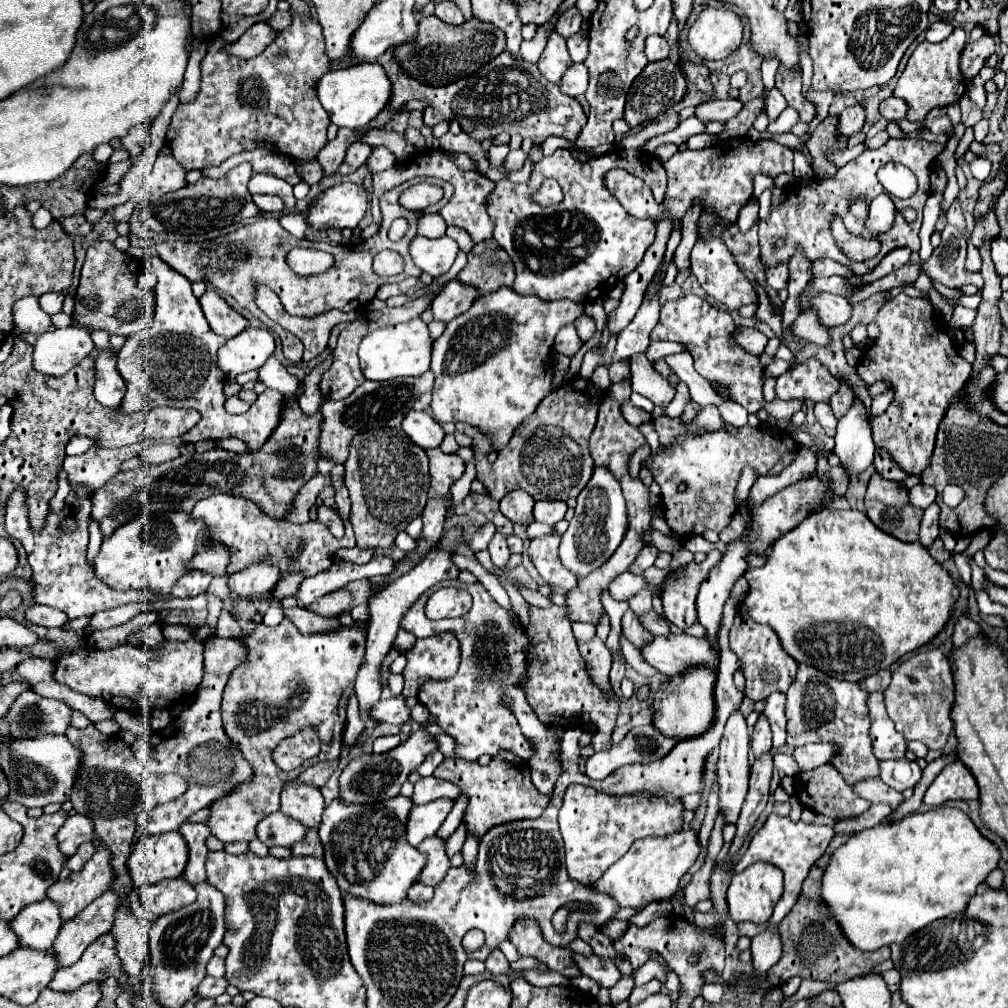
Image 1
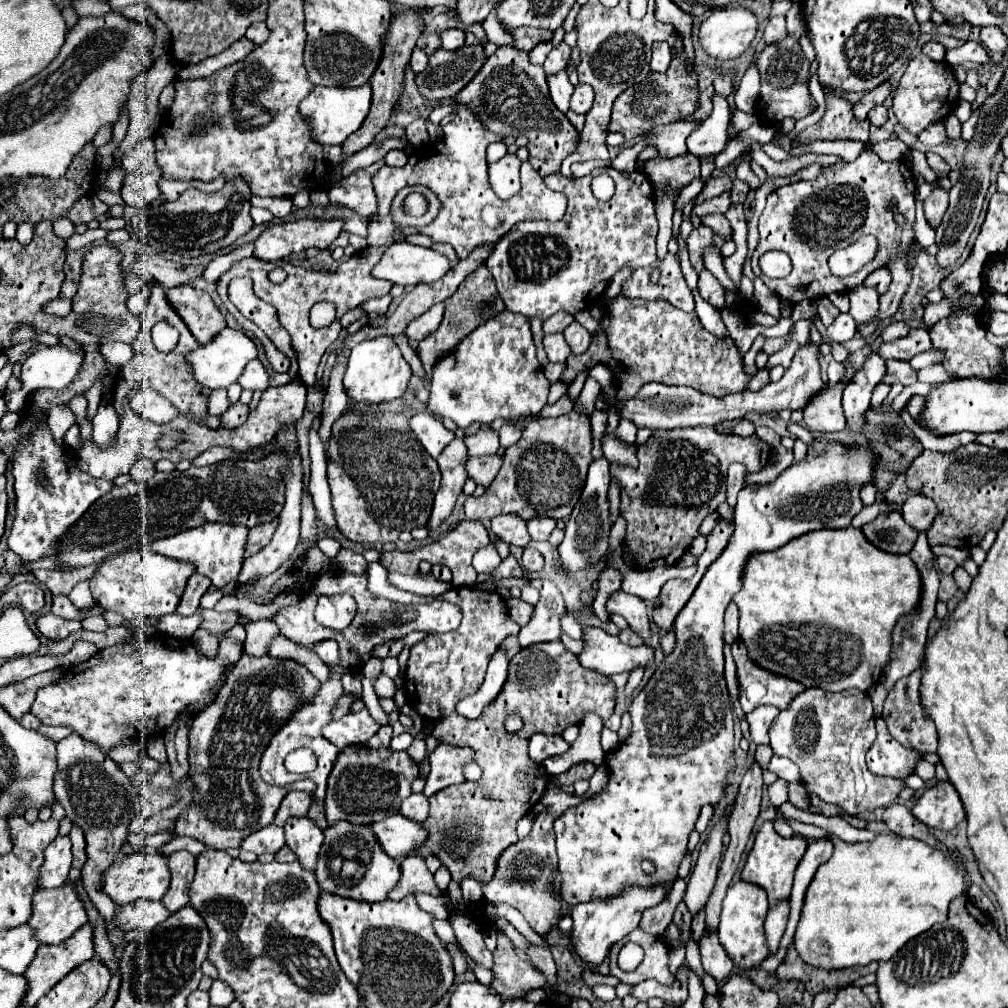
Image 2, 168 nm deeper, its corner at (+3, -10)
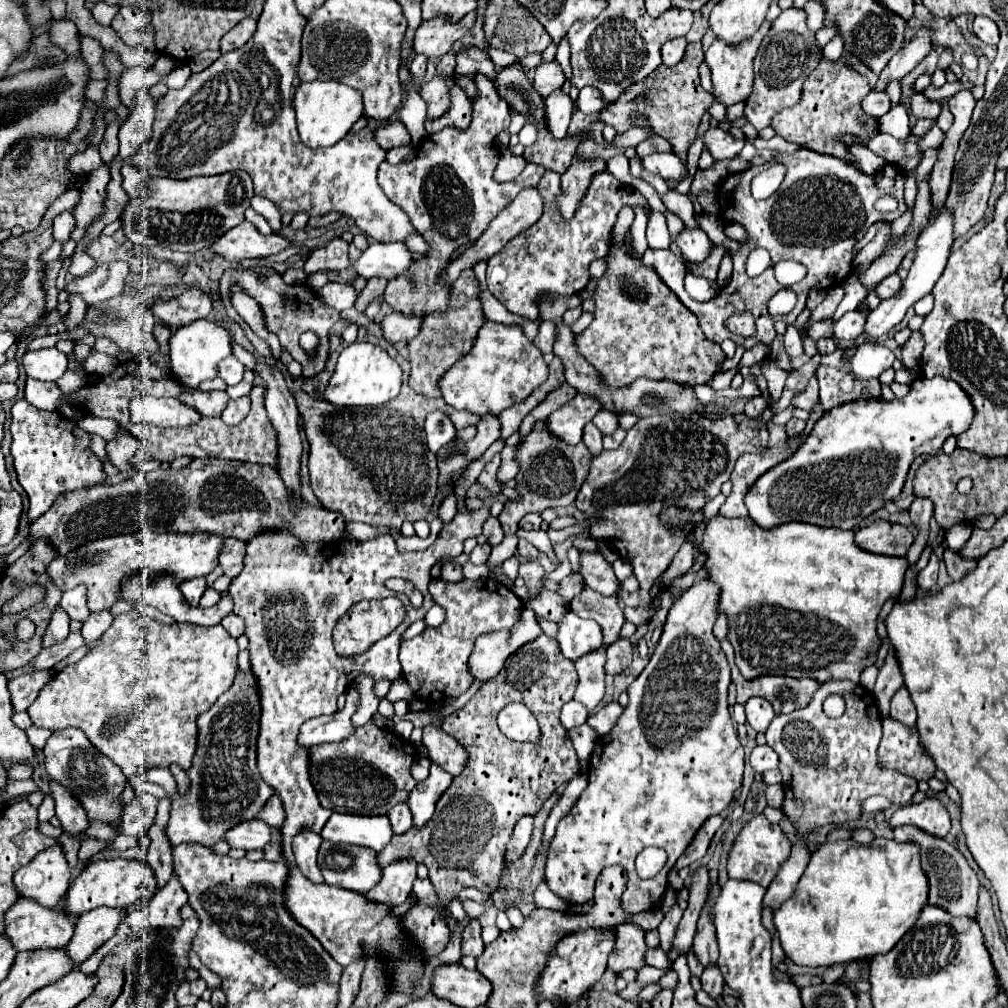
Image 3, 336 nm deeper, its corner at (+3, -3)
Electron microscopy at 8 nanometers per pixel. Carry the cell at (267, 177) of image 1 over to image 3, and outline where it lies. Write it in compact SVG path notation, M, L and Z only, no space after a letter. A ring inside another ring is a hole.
M253 197L251 207L269 221L271 229L279 231L279 227L281 227L281 209L279 209L273 201L269 201L269 199L265 199L265 197Z

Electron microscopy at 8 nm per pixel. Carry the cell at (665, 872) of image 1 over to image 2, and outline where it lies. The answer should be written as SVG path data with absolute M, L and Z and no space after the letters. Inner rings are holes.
M663 884L655 886L651 890L633 886L633 888L627 888L621 896L615 896L615 898L591 900L591 902L585 902L585 904L577 904L573 908L573 912L571 912L573 928L569 932L569 938L571 938L571 944L573 944L575 952L577 952L577 956L587 966L597 968L603 962L603 958L607 956L607 952L611 950L611 946L615 942L619 942L621 938L625 938L631 930L637 928L643 910L651 908L651 906L657 906L663 900L663 896L665 896Z

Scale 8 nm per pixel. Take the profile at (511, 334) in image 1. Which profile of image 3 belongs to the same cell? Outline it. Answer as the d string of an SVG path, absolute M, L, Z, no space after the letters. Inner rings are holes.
M487 321L471 347L441 379L439 391L447 405L457 411L473 411L477 415L499 415L503 409L525 401L539 385L547 381L547 365L539 349L525 337L521 325L503 325Z

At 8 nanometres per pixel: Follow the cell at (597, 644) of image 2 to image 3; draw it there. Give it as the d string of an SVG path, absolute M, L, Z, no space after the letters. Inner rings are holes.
M569 611L563 621L559 621L557 641L563 655L573 661L605 645L601 625L597 625L593 619L581 619L573 611Z

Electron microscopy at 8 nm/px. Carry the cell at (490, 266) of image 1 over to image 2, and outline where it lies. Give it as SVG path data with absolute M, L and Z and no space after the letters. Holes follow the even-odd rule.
M483 264L483 266L477 268L473 274L467 276L467 280L459 286L459 290L457 290L449 300L445 300L445 314L443 314L443 322L439 324L437 332L429 334L425 340L419 342L419 346L417 346L417 356L419 356L421 362L423 362L425 378L431 380L431 370L433 370L433 366L435 366L443 356L449 356L449 352L453 352L453 348L457 348L457 344L459 344L469 332L473 332L475 328L479 328L481 324L485 324L485 322L491 320L493 316L501 314L503 310L505 310L505 304L503 304L503 300L499 298L497 290L495 290L493 276L489 274L487 266Z

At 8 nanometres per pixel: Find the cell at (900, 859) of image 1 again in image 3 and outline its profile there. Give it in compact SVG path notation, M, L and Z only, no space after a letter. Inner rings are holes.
M873 839L869 845L853 841L823 843L797 885L795 895L773 913L775 927L779 929L781 945L789 959L797 965L831 967L869 959L879 953L889 953L893 945L917 923L929 899L929 879L921 867L921 847L913 841L899 843L895 839Z

